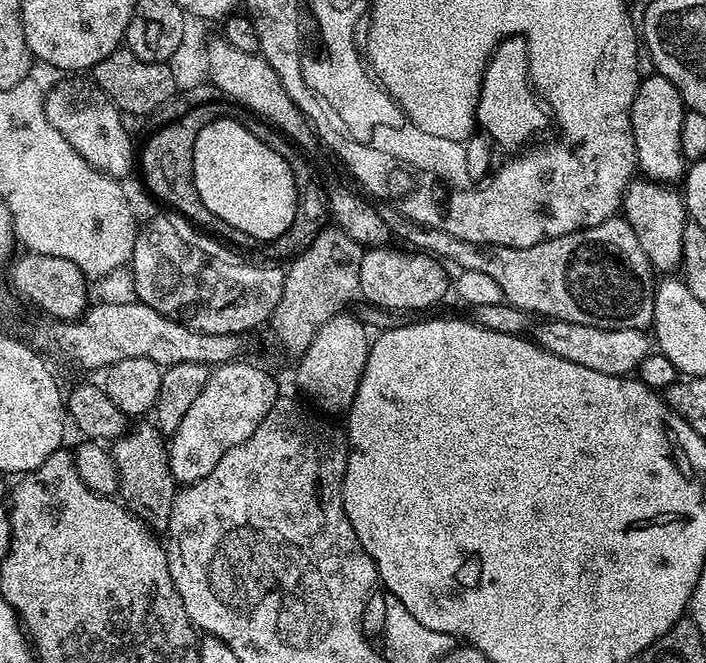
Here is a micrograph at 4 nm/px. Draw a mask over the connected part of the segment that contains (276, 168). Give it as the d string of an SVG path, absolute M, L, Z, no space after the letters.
M222 119L203 127L202 134L196 143L198 168L204 171L202 178L202 197L211 214L222 221L235 224L238 230L250 234L256 242L277 240L286 230L290 230L290 222L294 222L296 213L296 183L292 177L293 165L288 164L278 154L264 144L244 125L234 120Z

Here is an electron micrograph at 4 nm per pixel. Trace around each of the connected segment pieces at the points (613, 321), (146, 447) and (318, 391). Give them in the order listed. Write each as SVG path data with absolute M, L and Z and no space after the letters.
M383 207L379 213L382 222L386 222L389 233L395 239L397 236L401 245L412 250L423 250L427 255L449 265L457 264L457 269L481 271L490 275L502 288L505 301L521 308L523 312L535 314L537 317L540 315L540 318L574 322L595 328L651 329L658 280L654 275L652 263L646 258L642 245L634 235L634 230L630 230L628 223L619 215L611 216L606 222L598 222L598 226L590 226L586 230L562 234L558 238L543 240L534 246L515 248L497 244L481 246L469 240L459 240L454 234L423 231L420 222L387 207Z
M133 423L123 436L111 441L110 451L114 458L114 466L118 466L118 496L124 507L145 522L153 522L152 520L158 519L159 516L160 519L167 518L172 512L178 485L168 465L165 437L155 423Z
M350 312L335 315L319 328L310 346L299 357L296 382L320 409L341 415L351 408L369 350L370 334L364 322L357 315L350 315Z

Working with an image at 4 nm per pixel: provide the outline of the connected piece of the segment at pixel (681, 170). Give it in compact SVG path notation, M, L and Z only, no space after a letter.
M659 74L641 79L634 94L630 122L636 147L636 167L647 179L669 186L683 181L686 175L686 161L682 154L682 118L685 111L684 100L674 82Z

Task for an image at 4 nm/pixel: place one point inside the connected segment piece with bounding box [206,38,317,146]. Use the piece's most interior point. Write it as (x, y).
(247, 79)

